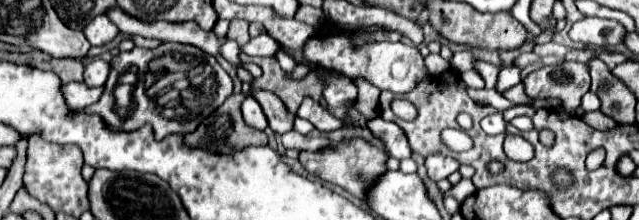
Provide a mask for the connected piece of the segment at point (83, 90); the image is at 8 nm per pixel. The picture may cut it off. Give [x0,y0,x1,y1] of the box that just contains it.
[63,82,103,110]

